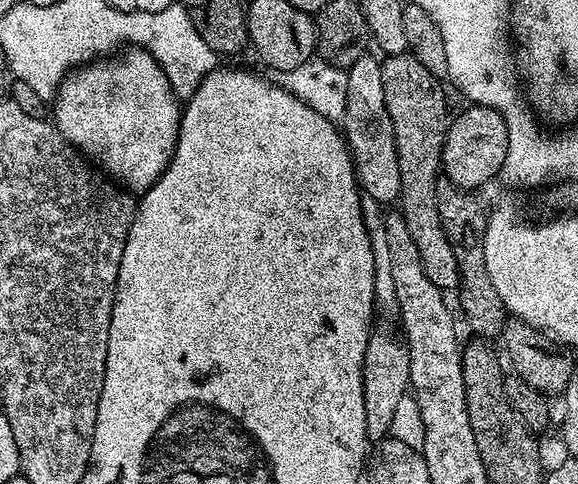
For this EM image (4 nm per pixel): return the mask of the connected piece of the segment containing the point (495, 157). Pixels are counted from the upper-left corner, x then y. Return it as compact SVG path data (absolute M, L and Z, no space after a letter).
M470 104L455 120L453 117L449 121L442 147L442 172L445 179L451 180L457 188L479 190L484 187L493 176L495 179L501 173L504 158L508 158L508 126L496 110L483 104Z

